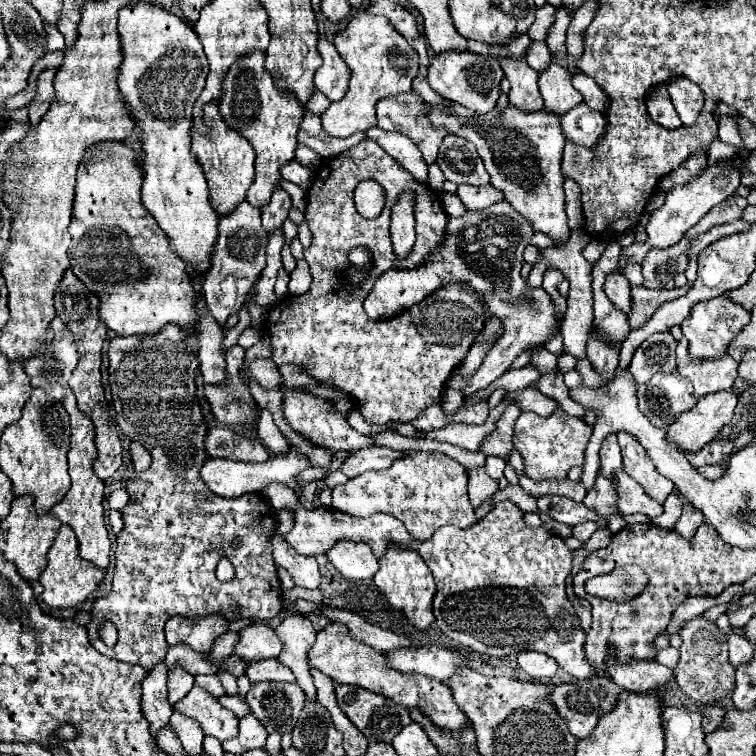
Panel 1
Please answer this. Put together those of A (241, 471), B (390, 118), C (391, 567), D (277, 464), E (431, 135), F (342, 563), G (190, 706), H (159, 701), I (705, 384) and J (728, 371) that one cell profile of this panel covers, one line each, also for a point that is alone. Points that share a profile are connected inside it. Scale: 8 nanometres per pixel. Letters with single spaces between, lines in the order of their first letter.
A D
B E
C
F
G
H
I J

